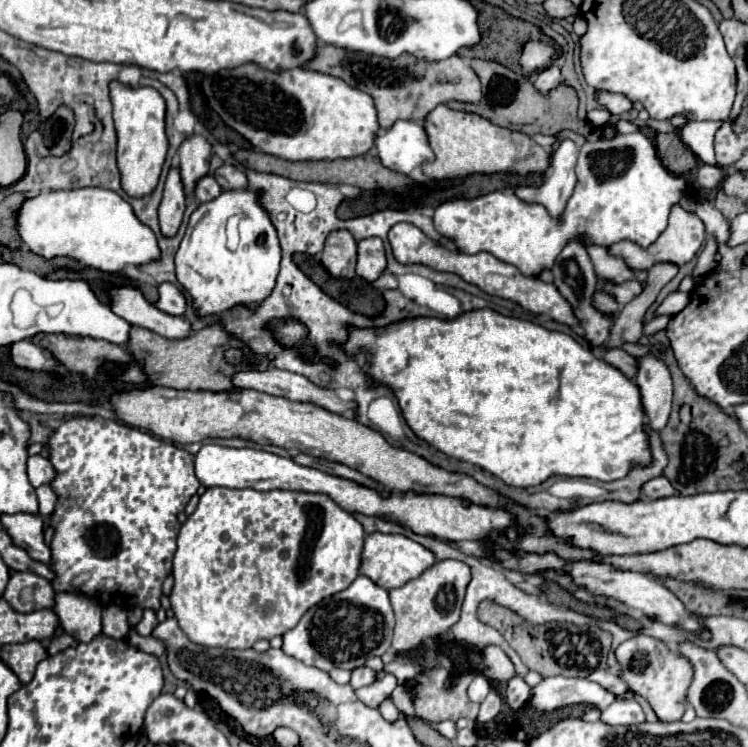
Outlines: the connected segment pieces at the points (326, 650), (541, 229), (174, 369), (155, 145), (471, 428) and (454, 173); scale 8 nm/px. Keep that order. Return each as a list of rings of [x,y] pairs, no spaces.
[[[358,575],[348,589],[310,607],[302,615],[300,623],[282,635],[282,651],[322,671],[330,671],[334,667],[352,671],[354,667],[362,667],[368,657],[380,657],[388,651],[392,629],[394,613],[388,591],[372,583],[368,577]]]
[[[618,133],[612,139],[602,137],[598,141],[586,141],[580,149],[576,175],[574,193],[558,219],[554,219],[548,213],[548,209],[540,203],[524,203],[510,188],[494,191],[476,199],[456,199],[442,203],[440,207],[436,207],[434,213],[436,231],[448,241],[452,241],[452,245],[462,253],[476,255],[480,251],[486,251],[498,257],[500,261],[518,267],[524,277],[538,277],[544,269],[552,269],[564,245],[572,241],[578,241],[582,245],[600,245],[606,249],[618,241],[632,241],[640,247],[650,247],[668,227],[670,209],[680,201],[680,197],[686,191],[686,179],[672,175],[662,165],[654,141],[644,133],[630,133],[630,135]]]
[[[216,321],[210,327],[202,329],[200,333],[194,333],[188,339],[182,341],[172,341],[166,339],[162,335],[156,335],[148,329],[142,327],[132,327],[130,331],[130,343],[134,357],[142,359],[146,363],[144,371],[148,375],[148,381],[152,385],[160,385],[160,387],[172,387],[172,389],[190,389],[190,391],[234,391],[236,387],[232,385],[232,375],[236,373],[236,369],[228,363],[224,363],[224,349],[228,347],[242,347],[244,343],[236,337],[232,337],[230,333],[224,331],[222,323]]]
[[[120,81],[110,83],[110,101],[114,107],[114,125],[118,133],[118,169],[122,173],[122,189],[130,197],[146,197],[158,185],[162,163],[168,151],[168,137],[164,131],[166,129],[166,101],[152,87],[130,87]]]
[[[480,309],[480,311],[464,313],[456,319],[446,319],[446,321],[434,319],[434,317],[420,317],[420,319],[406,319],[400,323],[392,323],[384,329],[350,329],[350,339],[344,345],[344,349],[350,355],[366,353],[370,379],[378,383],[386,383],[396,393],[406,423],[420,439],[428,441],[434,449],[446,453],[448,457],[454,457],[458,461],[466,461],[490,471],[492,475],[502,479],[506,485],[534,487],[554,475],[586,477],[586,479],[596,479],[596,481],[616,481],[616,479],[624,479],[634,467],[652,465],[652,451],[650,451],[648,433],[644,429],[644,409],[642,409],[640,389],[636,381],[630,377],[624,377],[620,369],[598,359],[590,349],[582,347],[578,341],[574,341],[566,333],[548,331],[532,321],[504,317],[492,309]]]
[[[438,105],[426,117],[426,133],[436,159],[422,165],[428,179],[456,179],[474,173],[494,175],[494,173],[544,173],[550,165],[550,155],[538,143],[534,143],[526,133],[510,131],[490,123],[488,119],[472,113],[452,111],[446,105]]]

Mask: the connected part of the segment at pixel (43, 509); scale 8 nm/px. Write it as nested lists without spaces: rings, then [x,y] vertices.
[[[46,483],[46,485],[40,485],[36,489],[36,495],[38,495],[38,507],[40,507],[40,515],[50,515],[54,511],[54,505],[56,505],[56,493],[52,491],[52,487]]]

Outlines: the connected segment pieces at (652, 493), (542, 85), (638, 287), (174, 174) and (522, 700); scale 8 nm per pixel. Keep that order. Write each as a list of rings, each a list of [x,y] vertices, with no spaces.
[[[656,477],[656,479],[648,481],[642,489],[642,497],[648,501],[670,497],[670,495],[676,495],[676,489],[672,487],[672,483],[666,477]]]
[[[550,65],[548,69],[544,69],[538,75],[534,75],[534,87],[542,95],[546,95],[548,91],[556,89],[560,83],[562,83],[562,73],[560,73],[560,67],[558,65]]]
[[[626,281],[626,283],[622,283],[622,285],[612,285],[612,283],[608,283],[608,285],[604,285],[602,287],[606,293],[612,293],[614,297],[616,297],[616,301],[624,307],[628,301],[632,301],[636,295],[640,295],[642,293],[642,283],[640,281]]]
[[[172,167],[168,177],[166,177],[166,185],[164,185],[164,197],[158,209],[158,219],[160,219],[160,229],[166,237],[176,235],[180,223],[182,223],[182,215],[186,209],[186,193],[184,193],[184,185],[182,185],[182,177],[178,167]]]
[[[512,677],[508,681],[508,691],[506,691],[506,703],[512,709],[520,709],[522,705],[526,705],[530,699],[530,685],[522,679],[522,677]]]

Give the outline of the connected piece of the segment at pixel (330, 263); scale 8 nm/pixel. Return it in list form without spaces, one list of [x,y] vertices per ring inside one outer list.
[[[340,229],[332,231],[326,239],[322,251],[322,263],[330,271],[330,275],[340,279],[352,279],[356,273],[356,241],[354,237]]]

